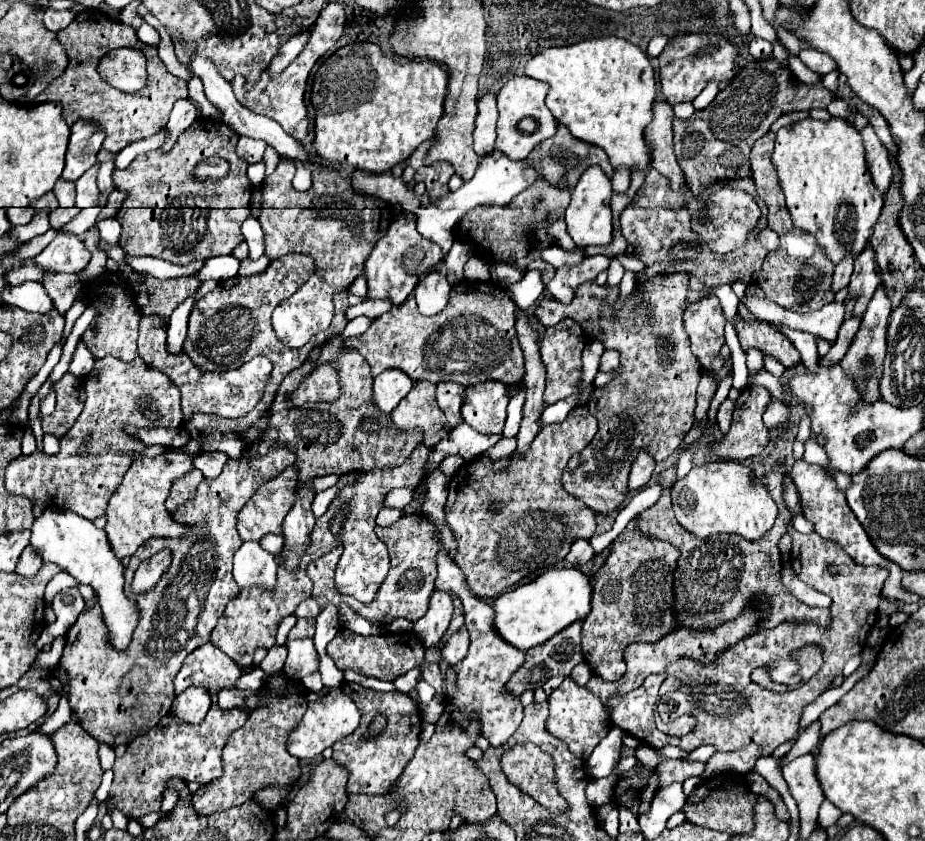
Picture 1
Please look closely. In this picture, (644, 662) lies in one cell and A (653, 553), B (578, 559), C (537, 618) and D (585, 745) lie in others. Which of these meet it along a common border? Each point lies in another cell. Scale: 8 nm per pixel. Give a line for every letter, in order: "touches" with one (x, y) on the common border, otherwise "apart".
A: touches (625, 660)
B: apart
C: apart
D: touches (596, 694)

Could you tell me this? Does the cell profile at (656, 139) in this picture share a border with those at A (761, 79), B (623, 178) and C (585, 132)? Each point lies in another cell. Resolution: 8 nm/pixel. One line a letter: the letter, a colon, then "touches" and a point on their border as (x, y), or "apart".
A: touches (673, 150)
B: apart
C: touches (643, 135)

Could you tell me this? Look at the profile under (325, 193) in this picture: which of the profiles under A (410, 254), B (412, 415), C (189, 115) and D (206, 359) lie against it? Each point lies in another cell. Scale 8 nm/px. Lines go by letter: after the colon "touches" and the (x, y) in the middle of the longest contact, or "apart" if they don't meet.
A: touches (375, 244)
B: apart
C: apart
D: touches (289, 296)

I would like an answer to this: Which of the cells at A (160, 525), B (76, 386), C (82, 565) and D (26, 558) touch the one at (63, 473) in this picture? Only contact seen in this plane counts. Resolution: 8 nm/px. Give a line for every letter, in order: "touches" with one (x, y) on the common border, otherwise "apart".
A: touches (117, 487)
B: touches (81, 410)
C: touches (71, 511)
D: apart

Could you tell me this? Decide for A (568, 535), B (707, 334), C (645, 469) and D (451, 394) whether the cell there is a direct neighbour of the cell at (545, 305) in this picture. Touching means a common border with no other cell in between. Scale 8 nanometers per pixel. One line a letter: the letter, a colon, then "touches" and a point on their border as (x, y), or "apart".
A: touches (575, 454)
B: touches (688, 339)
C: touches (638, 455)
D: apart

